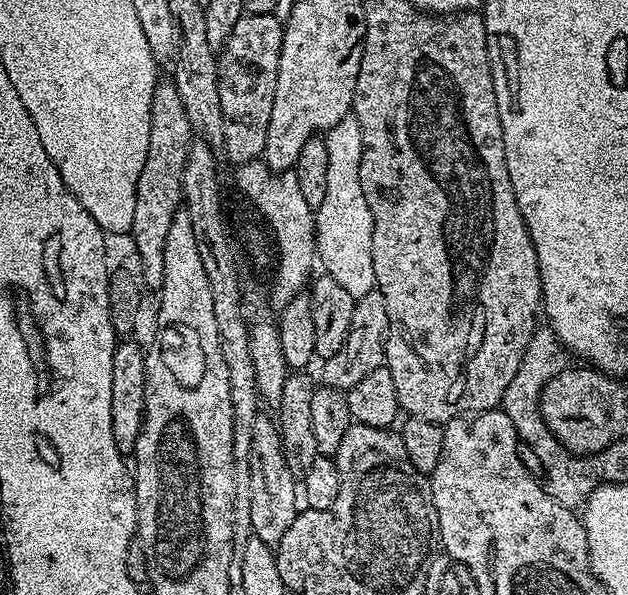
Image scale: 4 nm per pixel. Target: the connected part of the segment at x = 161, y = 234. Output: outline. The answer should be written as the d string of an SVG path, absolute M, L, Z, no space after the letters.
M160 81L152 93L150 106L150 132L148 133L148 153L144 157L144 169L140 169L140 181L136 181L136 217L134 218L134 247L138 250L138 259L142 262L140 279L147 288L161 288L164 281L164 241L168 241L168 231L172 229L172 219L183 206L182 178L184 165L188 161L188 149L195 142L194 126L188 121L188 113L184 113L184 101L180 101L180 93L173 81Z

